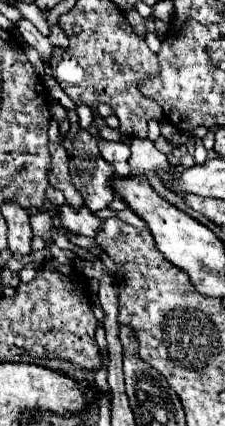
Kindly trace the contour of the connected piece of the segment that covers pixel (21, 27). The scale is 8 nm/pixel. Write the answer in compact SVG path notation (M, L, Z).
M20 19L18 23L16 23L16 29L18 29L18 33L22 35L22 39L28 43L28 45L32 45L32 47L36 47L38 49L38 53L40 53L40 57L44 59L44 63L48 63L48 59L50 59L50 55L52 55L52 45L50 45L50 41L48 41L48 37L44 37L28 19Z

